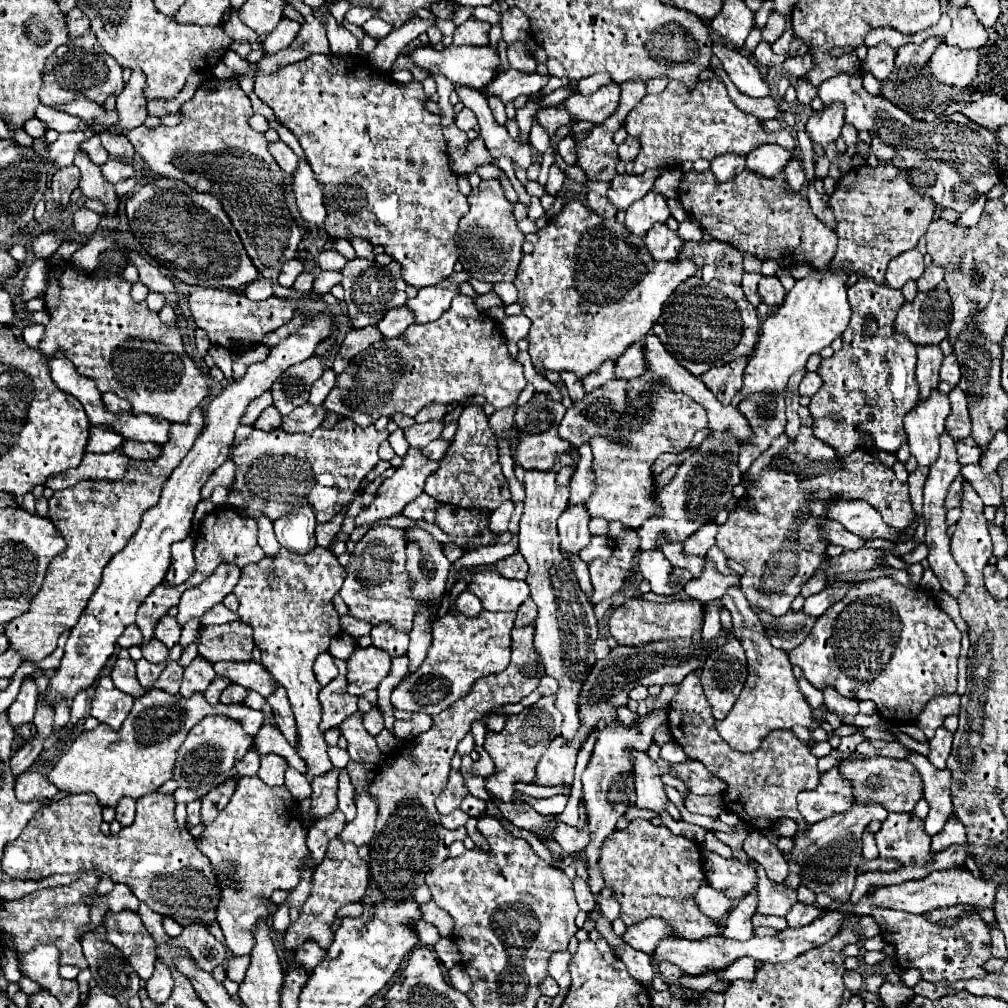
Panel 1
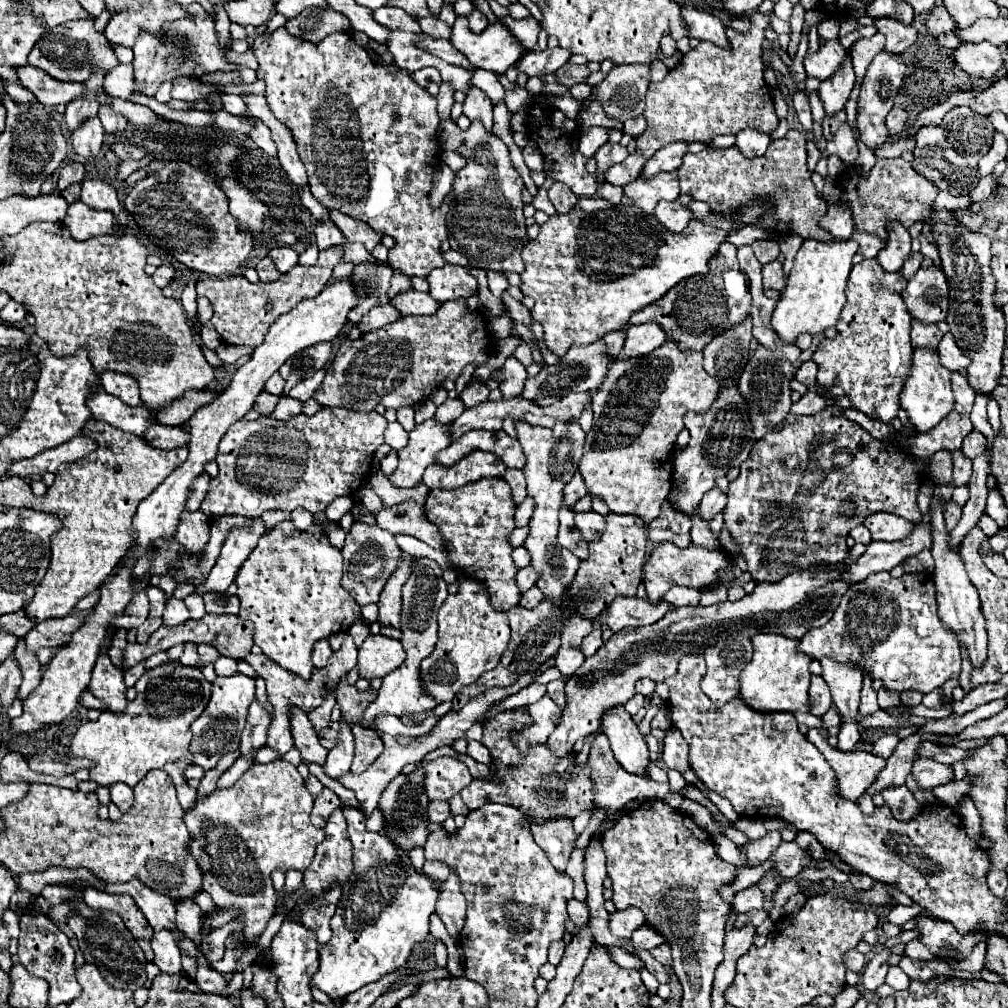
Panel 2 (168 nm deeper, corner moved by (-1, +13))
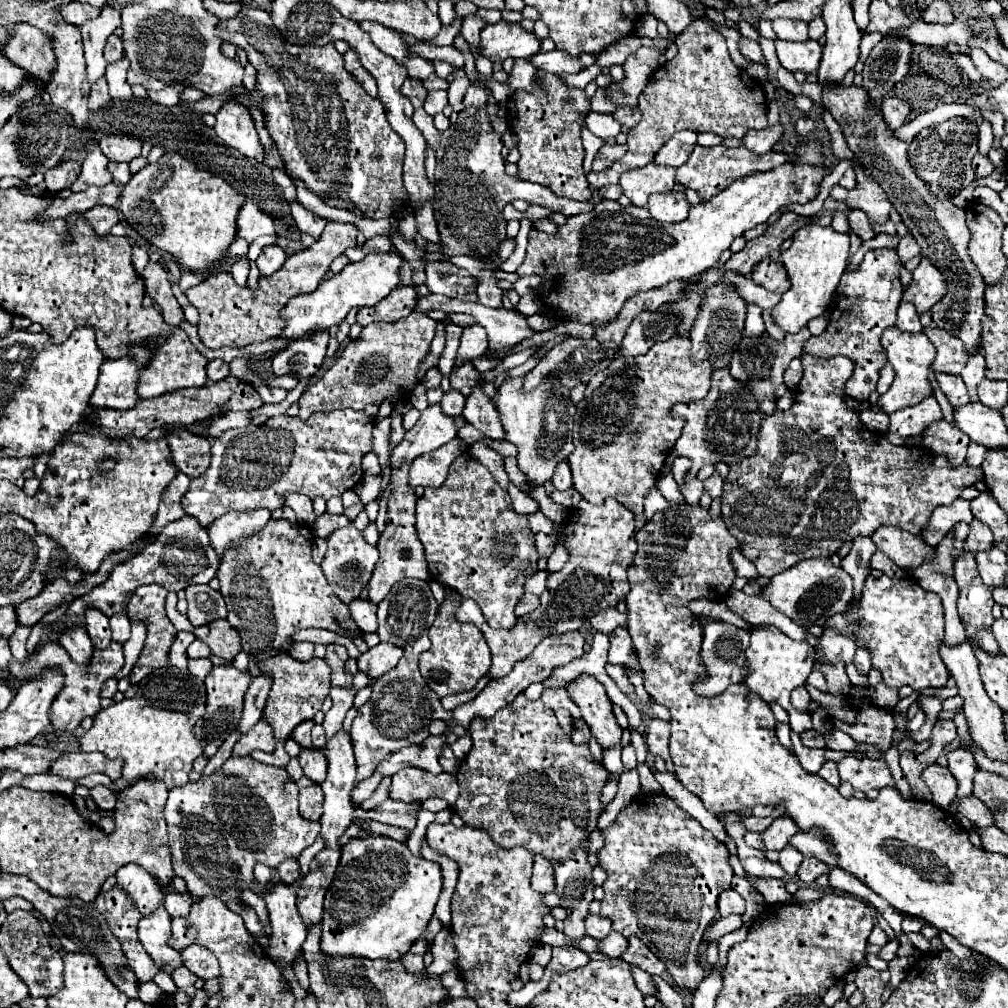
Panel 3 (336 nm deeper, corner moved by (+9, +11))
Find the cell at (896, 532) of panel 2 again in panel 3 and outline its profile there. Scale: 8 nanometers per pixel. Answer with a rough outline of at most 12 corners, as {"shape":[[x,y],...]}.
{"shape":[[883,525],[877,551],[899,567],[919,567],[933,549],[917,535]]}

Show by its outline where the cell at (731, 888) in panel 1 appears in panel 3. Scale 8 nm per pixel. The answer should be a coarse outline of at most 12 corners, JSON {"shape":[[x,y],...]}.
{"shape":[[777,817],[763,833],[763,851],[783,851],[797,833],[795,821]]}

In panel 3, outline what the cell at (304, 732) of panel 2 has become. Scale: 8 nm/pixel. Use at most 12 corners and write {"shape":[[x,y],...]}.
{"shape":[[301,747],[299,763],[315,783],[327,775],[321,751]]}

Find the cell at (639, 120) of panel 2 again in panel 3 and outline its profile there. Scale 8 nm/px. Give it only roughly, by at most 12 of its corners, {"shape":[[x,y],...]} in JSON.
{"shape":[[617,109],[613,117],[633,129],[641,113],[639,109]]}

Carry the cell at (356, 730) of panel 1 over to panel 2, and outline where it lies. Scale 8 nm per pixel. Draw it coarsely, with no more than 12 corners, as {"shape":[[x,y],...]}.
{"shape":[[337,685],[337,703],[349,725],[359,723],[363,711],[377,697],[375,691],[357,691]]}

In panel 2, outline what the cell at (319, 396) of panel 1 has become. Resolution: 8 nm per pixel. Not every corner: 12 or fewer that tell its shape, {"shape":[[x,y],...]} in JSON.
{"shape":[[325,371],[297,383],[287,395],[297,401],[313,397]]}

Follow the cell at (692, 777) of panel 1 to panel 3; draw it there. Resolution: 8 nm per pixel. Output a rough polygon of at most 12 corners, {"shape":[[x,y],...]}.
{"shape":[[651,719],[645,741],[653,757],[669,755],[667,721]]}

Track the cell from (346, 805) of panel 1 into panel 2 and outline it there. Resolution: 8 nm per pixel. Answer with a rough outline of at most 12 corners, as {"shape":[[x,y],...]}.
{"shape":[[343,807],[353,873],[311,985],[347,997],[427,939],[439,885]]}

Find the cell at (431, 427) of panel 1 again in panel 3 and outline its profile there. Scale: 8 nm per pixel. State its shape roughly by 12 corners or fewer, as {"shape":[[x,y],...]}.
{"shape":[[451,389],[443,395],[443,413],[461,415],[465,397]]}

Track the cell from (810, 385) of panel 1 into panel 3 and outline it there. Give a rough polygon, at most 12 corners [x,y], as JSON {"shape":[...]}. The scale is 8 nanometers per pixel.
{"shape":[[801,359],[789,363],[785,371],[785,385],[789,391],[795,391],[803,367]]}

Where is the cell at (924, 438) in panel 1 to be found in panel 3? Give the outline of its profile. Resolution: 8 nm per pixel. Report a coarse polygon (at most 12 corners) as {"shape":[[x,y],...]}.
{"shape":[[883,333],[895,369],[885,413],[933,395],[935,347],[925,333]]}

